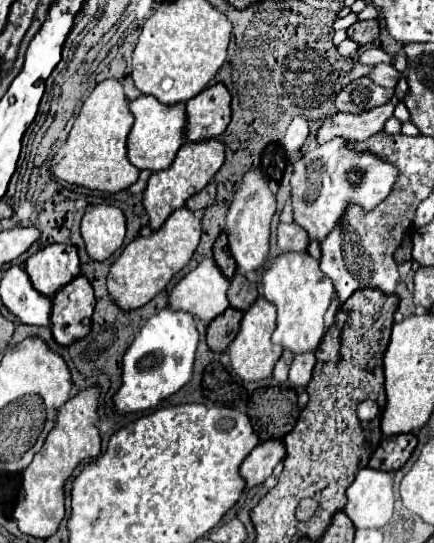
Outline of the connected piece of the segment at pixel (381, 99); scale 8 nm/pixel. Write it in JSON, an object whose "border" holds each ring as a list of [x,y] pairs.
{"border":[[[368,77],[350,81],[336,97],[336,109],[344,113],[362,113],[374,107],[386,105],[394,95],[394,89],[384,89],[372,83]]]}

